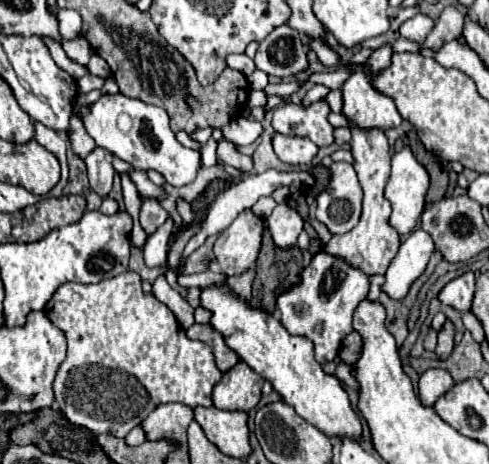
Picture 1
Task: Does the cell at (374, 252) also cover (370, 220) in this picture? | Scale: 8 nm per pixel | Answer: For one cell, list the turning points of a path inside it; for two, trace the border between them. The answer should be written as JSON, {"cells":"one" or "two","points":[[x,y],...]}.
{"cells":"one","points":[[374,236]]}

